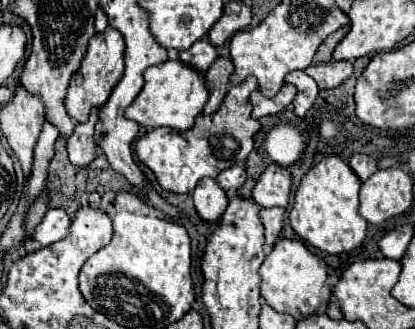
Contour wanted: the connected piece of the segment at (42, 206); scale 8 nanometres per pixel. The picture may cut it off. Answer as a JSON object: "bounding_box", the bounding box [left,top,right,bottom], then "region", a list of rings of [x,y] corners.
{"bounding_box":[25,193,47,239],"region":[[[43,193],[43,195],[39,197],[39,201],[35,201],[35,203],[31,205],[31,209],[29,209],[29,215],[27,215],[27,221],[25,221],[27,239],[31,239],[31,233],[33,233],[35,225],[43,219],[45,211],[47,211],[47,193]]]}

